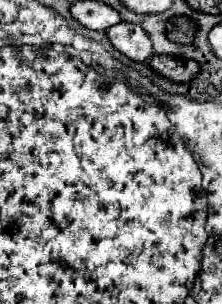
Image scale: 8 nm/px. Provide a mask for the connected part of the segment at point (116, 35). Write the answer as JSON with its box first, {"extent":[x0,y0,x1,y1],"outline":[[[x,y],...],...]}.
{"extent":[107,22,153,62],"outline":[[[119,22],[107,30],[107,38],[119,52],[123,52],[125,56],[129,56],[133,60],[143,62],[153,56],[153,44],[151,44],[147,32],[139,24]]]}

